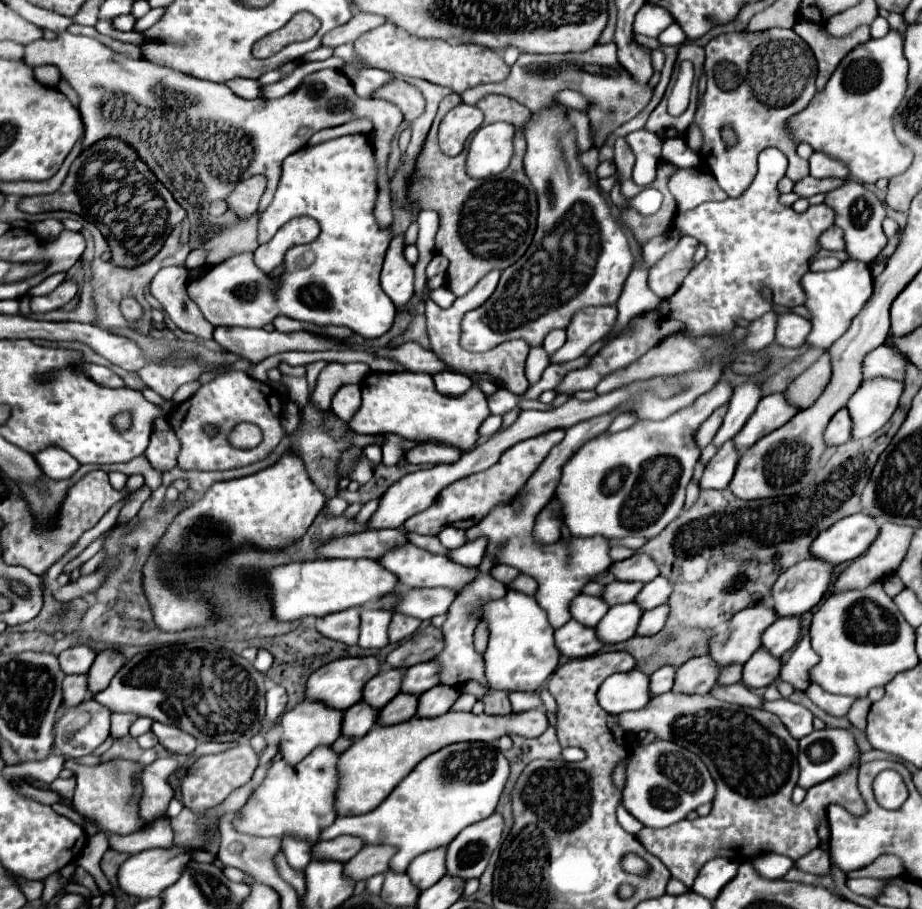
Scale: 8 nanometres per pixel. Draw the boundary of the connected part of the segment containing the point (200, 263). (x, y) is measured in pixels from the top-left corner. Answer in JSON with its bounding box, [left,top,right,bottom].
[185,250,207,270]

